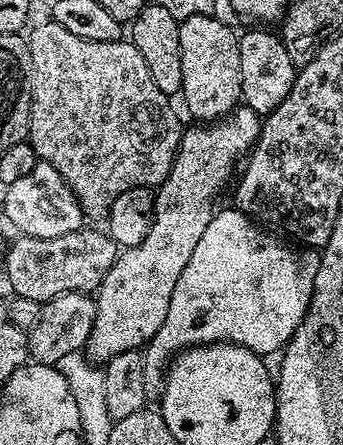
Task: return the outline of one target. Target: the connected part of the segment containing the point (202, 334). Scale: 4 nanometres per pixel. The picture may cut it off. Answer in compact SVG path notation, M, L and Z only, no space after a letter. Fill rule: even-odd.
M219 208L212 214L209 228L201 232L201 240L197 248L193 248L193 256L189 256L189 264L185 264L185 272L181 272L177 285L173 288L173 300L169 300L165 324L157 328L143 350L145 392L148 399L155 400L162 395L167 371L175 355L182 354L193 346L208 346L210 342L232 342L262 356L267 352L282 350L287 345L309 308L320 251L315 248L300 248L295 244L286 246L281 239L274 238L270 233L274 234L248 214L242 214L234 208Z

